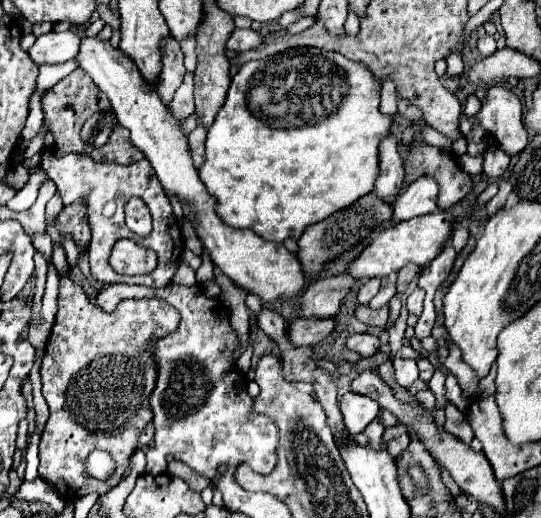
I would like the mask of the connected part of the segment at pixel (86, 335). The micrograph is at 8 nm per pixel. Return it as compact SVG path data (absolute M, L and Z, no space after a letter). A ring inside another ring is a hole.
M61 276L59 284L59 310L55 314L55 324L51 328L51 336L45 346L45 358L41 362L41 382L43 396L49 406L49 420L41 434L39 444L39 470L43 472L43 480L49 482L55 492L69 502L79 500L85 494L97 492L105 494L109 488L117 486L123 480L123 472L131 464L131 456L137 450L139 434L153 420L153 412L149 406L151 392L157 382L157 360L155 360L155 342L177 330L179 312L159 298L141 298L141 300L121 300L121 304L113 312L105 312L103 308L91 304L73 280ZM101 448L111 452L117 462L117 470L111 480L99 482L91 480L85 472L85 458L91 450Z

